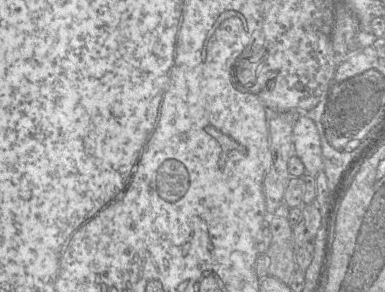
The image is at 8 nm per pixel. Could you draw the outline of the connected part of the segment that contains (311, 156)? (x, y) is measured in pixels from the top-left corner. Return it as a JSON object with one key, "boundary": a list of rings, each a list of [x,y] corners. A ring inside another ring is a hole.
{"boundary":[[[300,113],[293,128],[294,155],[303,163],[307,174],[316,177],[324,172],[321,140],[309,113]]]}

